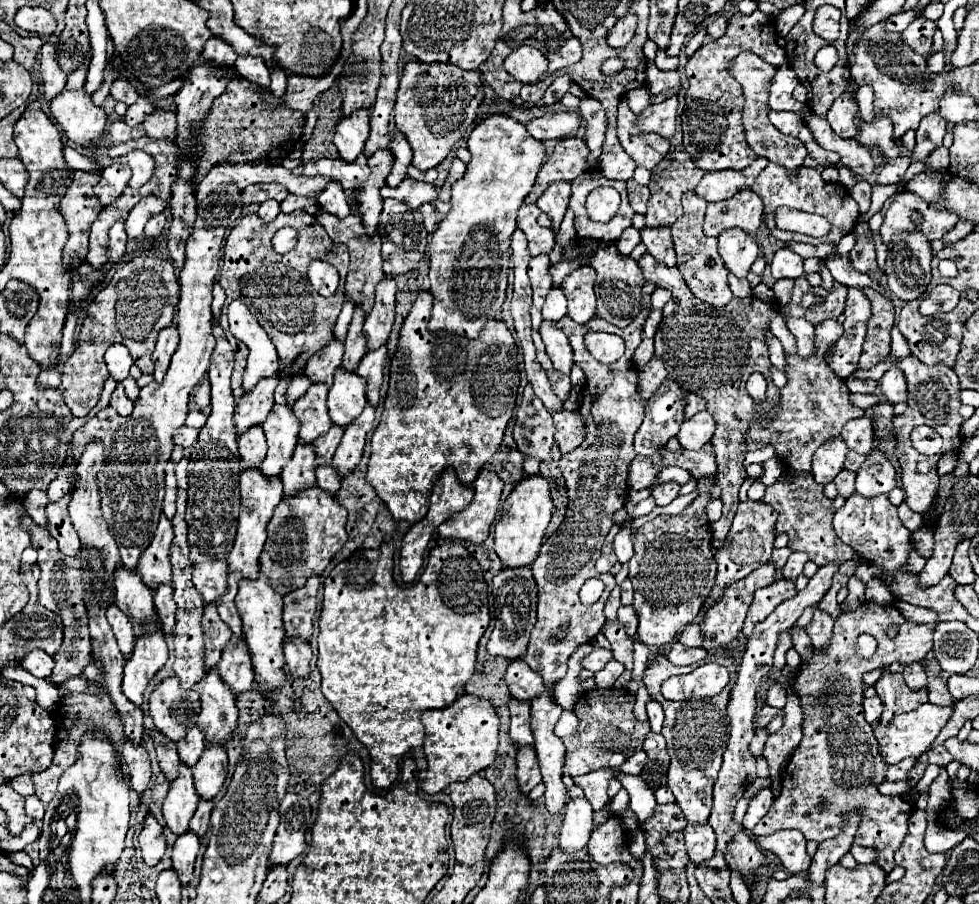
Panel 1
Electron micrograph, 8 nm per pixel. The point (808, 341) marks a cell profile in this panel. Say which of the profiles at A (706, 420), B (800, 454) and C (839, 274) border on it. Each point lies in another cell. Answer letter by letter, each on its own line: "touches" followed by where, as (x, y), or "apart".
A: apart
B: touches (815, 347)
C: apart

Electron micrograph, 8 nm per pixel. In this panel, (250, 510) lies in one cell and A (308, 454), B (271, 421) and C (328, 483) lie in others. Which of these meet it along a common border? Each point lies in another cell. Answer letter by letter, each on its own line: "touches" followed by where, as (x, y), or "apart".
A: touches (282, 484)
B: touches (266, 474)
C: apart

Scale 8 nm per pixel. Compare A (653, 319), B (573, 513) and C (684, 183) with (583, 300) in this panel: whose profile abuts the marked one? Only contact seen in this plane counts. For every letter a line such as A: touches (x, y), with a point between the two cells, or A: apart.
A: apart
B: touches (578, 322)
C: apart

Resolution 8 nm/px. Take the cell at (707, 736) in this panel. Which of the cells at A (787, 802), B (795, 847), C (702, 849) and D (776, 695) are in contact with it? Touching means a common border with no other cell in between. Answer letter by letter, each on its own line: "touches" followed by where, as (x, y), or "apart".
A: apart
B: apart
C: touches (697, 824)
D: apart

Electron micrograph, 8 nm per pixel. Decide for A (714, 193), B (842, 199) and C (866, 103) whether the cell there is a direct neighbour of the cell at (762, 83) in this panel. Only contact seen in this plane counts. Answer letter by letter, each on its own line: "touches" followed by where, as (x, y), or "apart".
A: touches (765, 158)
B: touches (785, 167)
C: apart

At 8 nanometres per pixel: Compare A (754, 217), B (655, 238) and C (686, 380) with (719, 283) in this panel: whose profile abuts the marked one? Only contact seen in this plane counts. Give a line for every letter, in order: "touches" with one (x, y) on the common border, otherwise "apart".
A: touches (702, 224)
B: touches (673, 246)
C: touches (695, 295)

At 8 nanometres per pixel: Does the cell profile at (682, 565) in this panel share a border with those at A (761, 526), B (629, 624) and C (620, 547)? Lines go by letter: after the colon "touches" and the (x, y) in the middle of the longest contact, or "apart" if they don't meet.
A: touches (714, 582)
B: touches (637, 620)
C: touches (633, 548)

